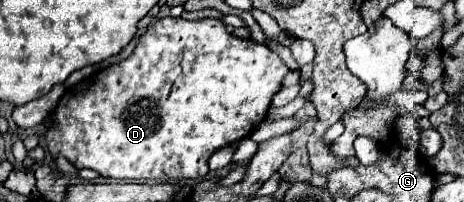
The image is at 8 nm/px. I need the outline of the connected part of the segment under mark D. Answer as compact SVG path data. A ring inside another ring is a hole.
M162 18L156 20L144 36L140 36L140 42L132 56L122 60L116 66L110 66L106 70L100 70L92 74L90 78L82 80L74 88L66 90L60 98L56 110L54 110L54 126L46 132L46 144L48 152L52 156L64 156L68 158L76 168L90 168L96 170L104 178L116 178L116 180L196 180L204 178L208 174L208 158L222 146L236 144L242 138L250 136L264 120L272 102L272 96L282 88L282 78L288 74L288 68L278 58L276 52L272 52L266 44L258 44L250 38L236 38L234 34L226 32L226 26L218 18L204 18L204 20L184 20L184 18Z

